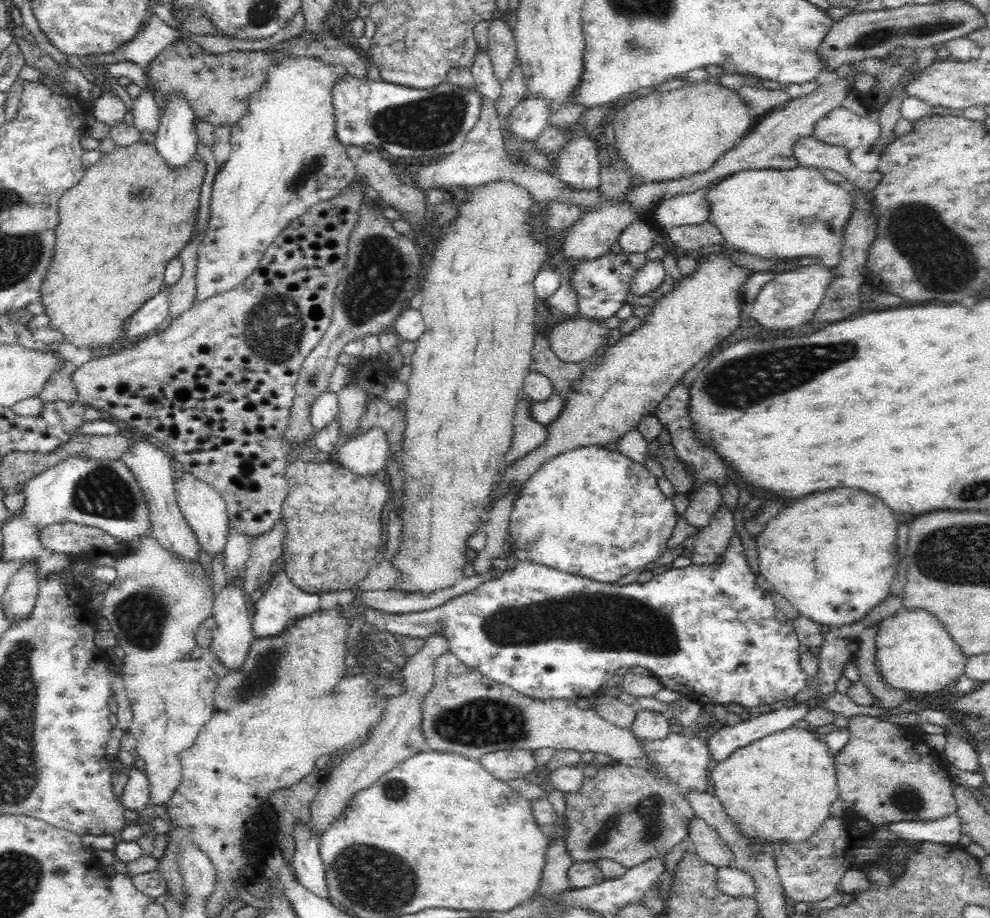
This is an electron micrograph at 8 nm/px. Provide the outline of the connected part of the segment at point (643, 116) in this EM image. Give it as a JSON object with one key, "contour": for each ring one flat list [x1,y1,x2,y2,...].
{"contour":[[714,80,690,83,675,90,638,97,615,110,612,121,619,156,625,158,627,169,640,183,672,181,677,177,689,177,707,171,725,152,732,150,738,141,752,132,758,124,758,114,740,97,740,90,724,88]]}

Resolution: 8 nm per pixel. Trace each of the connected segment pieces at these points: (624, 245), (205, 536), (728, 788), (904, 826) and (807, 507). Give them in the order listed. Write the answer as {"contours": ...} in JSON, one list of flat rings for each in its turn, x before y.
{"contours":[[[645,218,630,223,620,235,618,242,622,252,629,254,644,254,654,245,655,227]],[[186,472,183,473,180,479,175,481,174,492,180,512,188,525,190,525,192,533,196,535,196,540,202,550,208,552,213,560,216,560,218,556,223,556,230,528,224,499,213,489,213,486,198,480,193,474]],[[794,725,733,750,730,756,726,756,726,760,718,762,712,769,710,784,712,794,720,799,724,810,740,825,740,829,743,830,747,836,751,836,752,838,765,838,766,840,770,840,772,844,776,842,776,840,780,840,780,838,785,838,785,840,789,840,790,842,802,842,802,840,810,838,810,836,812,836,812,834,829,818,832,802,839,798,835,757,830,754,828,745,825,743,824,739,819,738,816,732,804,728,796,728]],[[957,813,948,814,939,820,910,820,887,824,888,830,904,840,957,845,962,834,962,821]],[[836,488,808,494,784,508,756,537,760,573,766,581,798,611,814,623,827,629,834,624,855,625,866,618,874,606,888,595,896,573,898,522,890,508,874,496,860,490]]]}

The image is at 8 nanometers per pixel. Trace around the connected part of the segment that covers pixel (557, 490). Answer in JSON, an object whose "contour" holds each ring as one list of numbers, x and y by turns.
{"contour":[[590,445,562,452,562,454,557,454,546,460,534,473,534,476,530,476,526,480,524,487,519,490,510,515,510,537,514,539,514,543,518,548,528,553,528,560,531,562,536,562,537,564,580,578,588,578,594,582,617,582,630,572,634,572,634,570,644,569,646,566,649,567,664,552,669,550,667,544,680,516,674,510,672,500,661,491,657,482,656,476,650,473,644,464,634,462,631,458,624,456,616,447]]}

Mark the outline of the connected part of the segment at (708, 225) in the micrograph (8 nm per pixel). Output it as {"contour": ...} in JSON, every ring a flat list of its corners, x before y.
{"contour":[[710,221,701,222,699,225,672,227,668,230,668,238,672,244,676,244,678,250,684,250,686,254,697,255,698,248,704,246,722,246,725,238]]}

